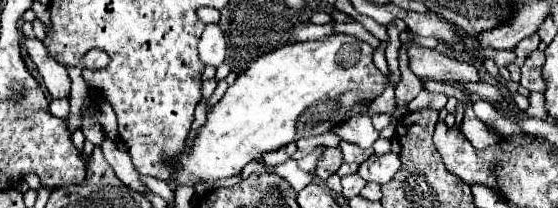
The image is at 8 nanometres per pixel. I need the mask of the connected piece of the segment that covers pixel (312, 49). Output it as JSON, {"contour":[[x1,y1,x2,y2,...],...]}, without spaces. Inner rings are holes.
{"contour":[[333,33,319,41,289,43,271,53,257,57,247,71,225,91,219,103,209,107,207,121,197,129,191,145,183,147,165,165,175,185,197,185,211,183,227,177,235,177,247,163,261,157,263,153,275,151,287,143,299,141,301,137,313,137,329,131,357,101,371,101,387,87,387,79,373,65,373,47,343,33]]}

